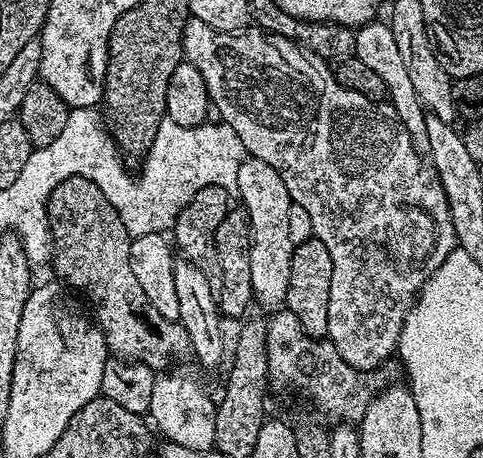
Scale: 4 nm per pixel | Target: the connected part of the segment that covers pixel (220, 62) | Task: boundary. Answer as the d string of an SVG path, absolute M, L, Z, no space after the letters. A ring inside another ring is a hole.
M194 18L188 19L183 31L183 54L186 63L201 70L201 78L205 78L205 86L211 95L214 111L216 113L219 111L223 115L220 116L222 123L233 126L233 130L241 138L244 153L261 162L269 162L269 166L273 166L273 170L281 174L281 182L285 182L285 190L289 190L292 201L305 206L305 211L309 213L309 222L313 222L314 239L325 242L329 258L333 258L333 282L329 286L329 326L326 339L331 341L337 354L341 354L341 358L349 362L349 366L362 372L376 371L391 355L393 357L396 355L407 312L415 303L423 284L457 247L453 218L447 205L446 195L443 193L442 185L433 175L432 169L425 166L424 157L416 150L409 130L405 130L401 118L397 118L397 110L393 110L390 103L370 100L357 94L357 90L341 86L335 80L334 71L326 63L316 62L289 38L281 38L277 34L262 30L251 31L243 30L238 34L218 32L213 30L213 26L205 26L205 22Z

